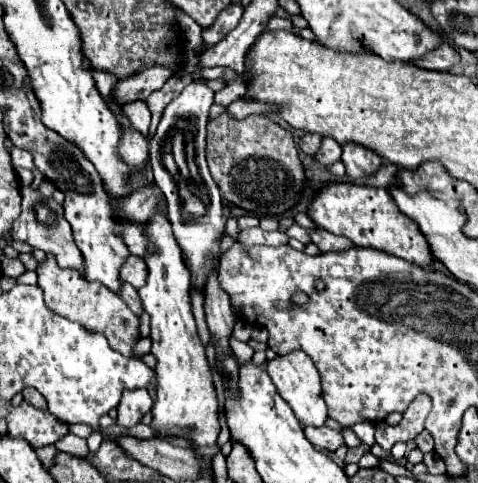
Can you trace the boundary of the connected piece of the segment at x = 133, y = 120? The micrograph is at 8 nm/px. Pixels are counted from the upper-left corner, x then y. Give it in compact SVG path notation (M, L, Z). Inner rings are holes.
M136 101L136 103L128 103L124 105L124 115L128 117L130 125L140 131L144 137L148 137L148 127L150 127L150 111L146 107L144 101Z

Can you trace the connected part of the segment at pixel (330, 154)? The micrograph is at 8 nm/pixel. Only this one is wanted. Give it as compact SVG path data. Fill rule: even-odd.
M322 137L322 145L316 153L316 161L330 167L332 163L340 161L340 155L342 155L340 143L336 143L336 139L332 139L332 137Z

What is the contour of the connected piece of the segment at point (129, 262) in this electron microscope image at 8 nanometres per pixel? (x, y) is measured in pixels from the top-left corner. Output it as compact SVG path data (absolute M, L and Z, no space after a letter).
M130 255L126 259L126 263L122 265L122 269L120 269L120 277L122 277L124 283L130 283L136 289L144 287L146 279L148 279L148 267L146 267L144 259Z

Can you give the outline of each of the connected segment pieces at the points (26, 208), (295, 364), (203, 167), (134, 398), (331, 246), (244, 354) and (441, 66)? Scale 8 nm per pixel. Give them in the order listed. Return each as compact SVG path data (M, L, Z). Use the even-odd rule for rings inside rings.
M22 187L20 193L22 193L22 213L12 227L12 239L24 241L36 249L52 253L60 267L72 267L82 273L84 261L82 261L80 249L76 247L76 243L72 239L72 229L68 227L68 221L64 219L62 205L58 205L54 199L44 199L40 195L40 191L32 189L32 187Z
M294 351L284 357L276 357L266 363L266 369L268 369L268 375L270 375L272 383L276 385L280 397L288 401L288 405L292 407L300 425L322 427L326 423L328 413L326 413L326 403L324 403L322 391L320 391L320 375L318 375L312 359L304 351Z
M192 81L174 101L166 105L156 135L150 139L154 183L162 189L168 201L168 221L172 223L174 237L184 251L192 283L198 289L204 289L208 273L216 267L216 251L226 225L220 189L208 171L204 155L208 109L212 103L214 91L206 85L206 81Z
M136 389L136 391L124 391L122 399L118 403L118 425L124 427L132 427L136 423L140 423L142 415L148 413L152 407L152 397L148 395L146 389Z
M314 229L314 231L310 231L310 237L312 237L312 243L316 243L322 253L328 253L328 251L346 251L346 249L352 247L350 239L332 235L332 233L324 231L324 229Z
M233 335L230 337L230 346L240 361L249 361L254 354L254 350L247 343L237 340Z
M440 45L434 51L428 51L428 55L420 57L418 61L412 61L412 65L420 69L434 69L434 71L446 71L456 63L460 63L460 55L448 45Z

